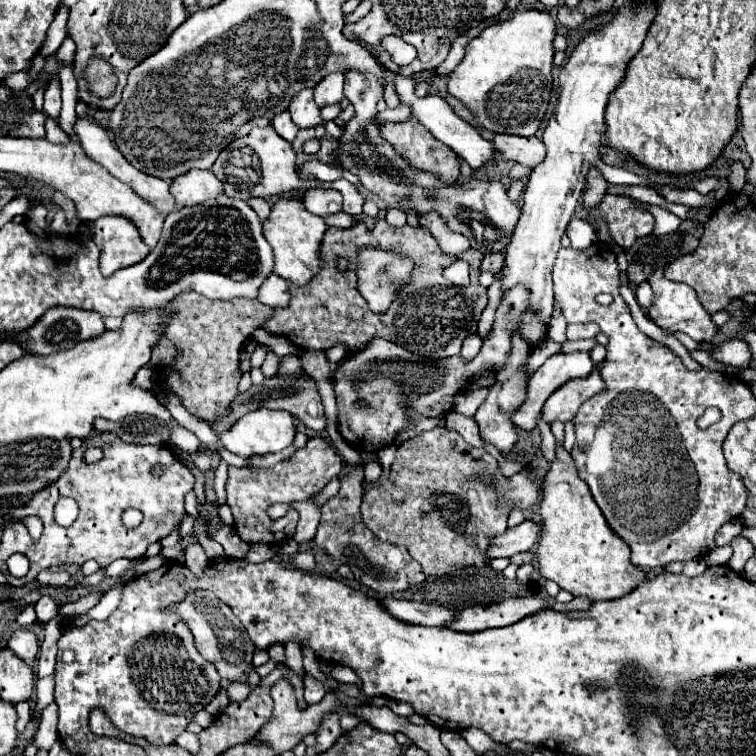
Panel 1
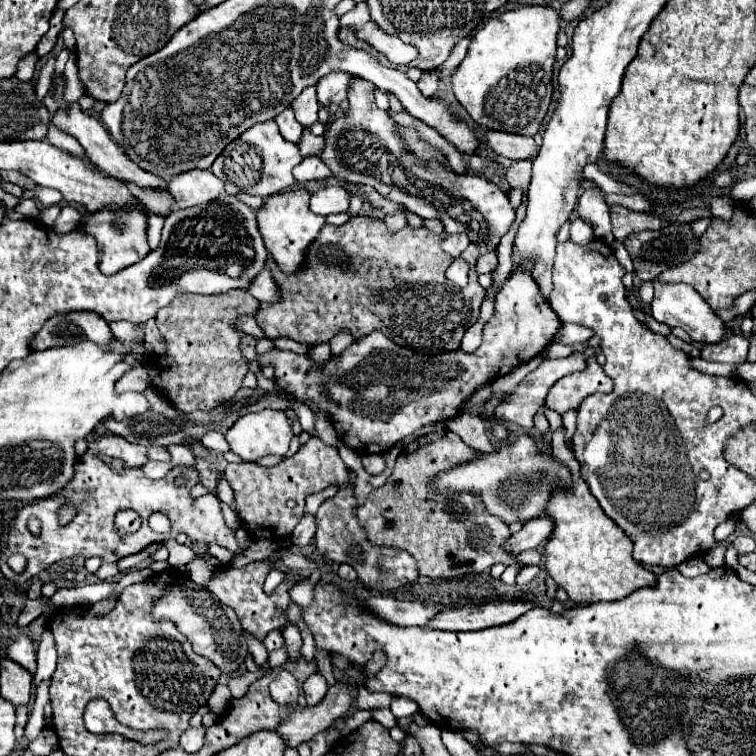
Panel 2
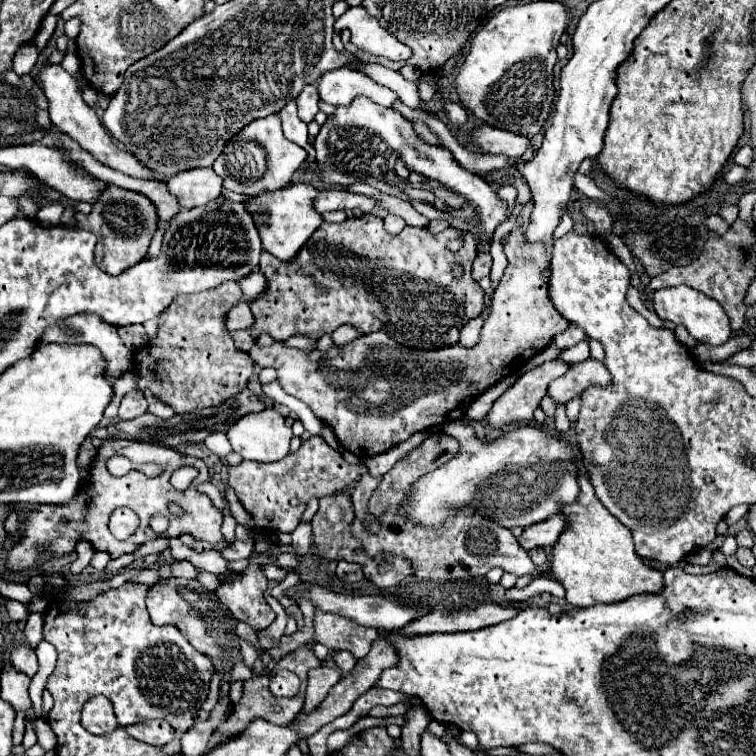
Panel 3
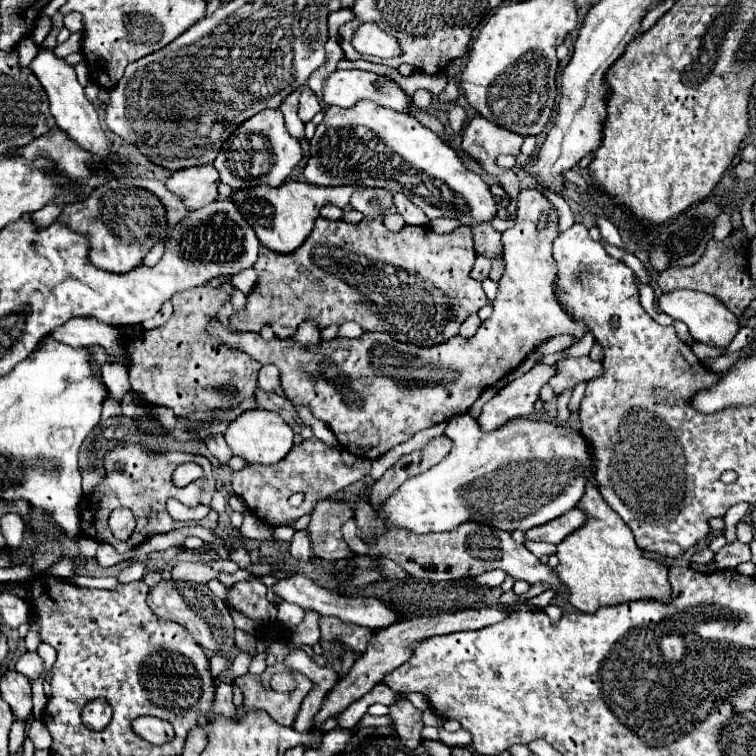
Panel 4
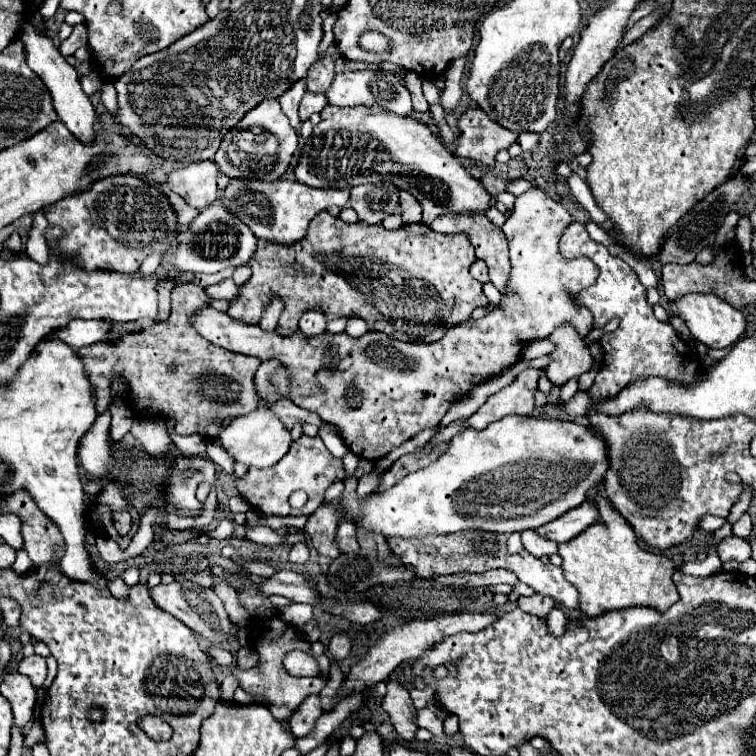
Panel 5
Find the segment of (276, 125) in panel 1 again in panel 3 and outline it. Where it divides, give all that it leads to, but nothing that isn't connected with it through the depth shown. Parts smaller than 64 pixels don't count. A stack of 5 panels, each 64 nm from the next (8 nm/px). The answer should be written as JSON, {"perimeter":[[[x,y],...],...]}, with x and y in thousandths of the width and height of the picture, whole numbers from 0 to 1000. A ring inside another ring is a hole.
{"perimeter":[[[381,135],[373,148],[368,151],[370,159],[373,159],[373,172],[376,172],[376,180],[386,188],[392,188],[394,193],[405,196],[407,193],[407,172],[405,172],[405,164],[394,156],[392,151],[392,135]]]}

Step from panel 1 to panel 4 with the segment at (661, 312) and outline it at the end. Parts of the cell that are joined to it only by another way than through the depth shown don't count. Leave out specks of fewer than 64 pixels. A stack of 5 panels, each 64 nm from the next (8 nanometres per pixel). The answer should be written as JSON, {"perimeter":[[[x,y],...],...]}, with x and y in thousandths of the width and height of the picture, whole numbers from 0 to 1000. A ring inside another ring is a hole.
{"perimeter":[[[921,384],[878,386],[878,389],[870,392],[868,405],[870,405],[873,413],[889,418],[892,423],[905,426],[918,450],[939,455],[939,458],[947,458],[947,460],[960,460],[968,452],[968,447],[974,444],[974,439],[979,437],[979,429],[976,429],[974,418],[966,415],[963,407],[952,397],[939,392],[939,389],[929,389],[929,386],[921,386]]]}

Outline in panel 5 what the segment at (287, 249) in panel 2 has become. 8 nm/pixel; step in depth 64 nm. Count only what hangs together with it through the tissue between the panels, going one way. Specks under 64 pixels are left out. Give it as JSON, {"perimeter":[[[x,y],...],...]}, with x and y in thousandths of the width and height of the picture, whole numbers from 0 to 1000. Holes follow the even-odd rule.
{"perimeter":[[[310,238],[304,246],[294,254],[294,270],[317,286],[333,307],[347,315],[357,317],[362,323],[392,323],[405,312],[410,291],[431,278],[434,272],[450,272],[455,275],[460,270],[460,251],[439,251],[439,249],[413,249],[405,243],[397,243],[392,238],[365,238],[365,241],[344,241],[344,238]]]}

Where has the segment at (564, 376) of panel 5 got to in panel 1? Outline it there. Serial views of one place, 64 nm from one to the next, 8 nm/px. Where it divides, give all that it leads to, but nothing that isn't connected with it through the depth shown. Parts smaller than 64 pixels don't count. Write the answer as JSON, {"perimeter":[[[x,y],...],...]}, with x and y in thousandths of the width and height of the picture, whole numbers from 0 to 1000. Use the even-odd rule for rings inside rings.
{"perimeter":[[[786,489],[778,503],[757,503],[757,508],[746,508],[746,513],[738,513],[735,521],[730,521],[717,542],[717,556],[722,561],[730,558],[754,558],[759,556],[765,540],[772,529],[783,526],[799,516],[799,505],[794,500],[794,492]]]}

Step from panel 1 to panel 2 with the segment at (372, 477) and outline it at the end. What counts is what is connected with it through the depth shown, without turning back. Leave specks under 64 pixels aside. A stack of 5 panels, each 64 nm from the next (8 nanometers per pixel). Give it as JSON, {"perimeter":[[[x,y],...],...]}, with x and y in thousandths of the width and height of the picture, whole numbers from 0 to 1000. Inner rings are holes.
{"perimeter":[[[492,601],[492,603],[481,603],[479,606],[479,614],[481,614],[481,622],[492,630],[503,627],[508,622],[508,606],[505,601]]]}

